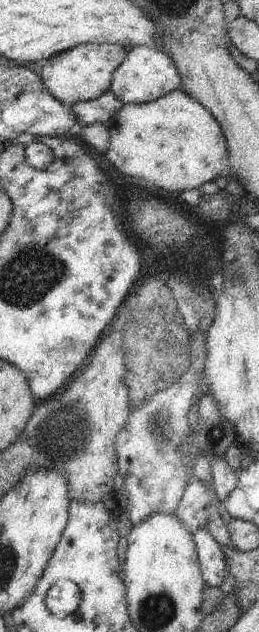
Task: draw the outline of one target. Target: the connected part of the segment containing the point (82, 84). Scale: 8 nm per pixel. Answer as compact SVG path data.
M119 44L80 45L43 60L35 66L39 78L47 90L64 106L73 107L75 102L94 100L106 94L111 87L113 72L125 60L126 52Z

